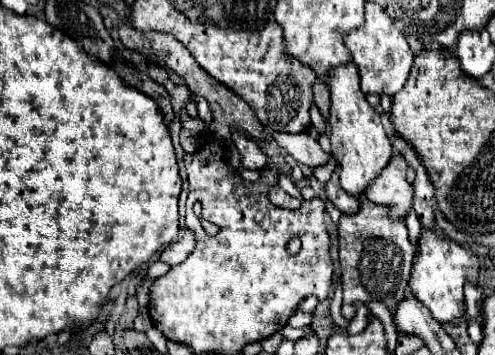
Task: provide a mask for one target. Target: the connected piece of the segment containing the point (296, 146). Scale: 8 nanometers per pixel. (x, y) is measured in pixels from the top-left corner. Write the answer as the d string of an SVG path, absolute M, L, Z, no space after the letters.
M307 132L303 134L275 134L275 140L281 148L285 148L297 162L309 166L309 168L317 168L317 166L325 166L331 158L329 152L323 152L319 142L313 140Z

